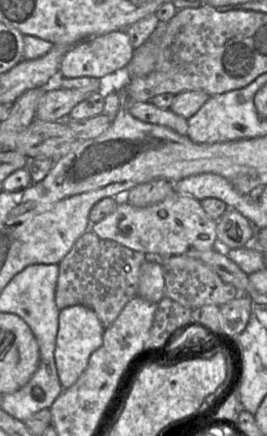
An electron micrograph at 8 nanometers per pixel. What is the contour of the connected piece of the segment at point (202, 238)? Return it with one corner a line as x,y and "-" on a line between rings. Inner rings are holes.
174,192
162,202
143,208
132,206
121,200
110,215
95,224
91,224
90,229
101,239
116,241
129,249
146,254
147,258
171,257
183,255
191,249
208,251
219,247
217,221
208,216
198,199
177,192

